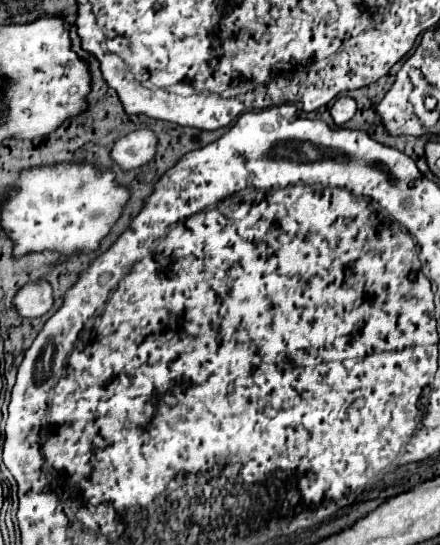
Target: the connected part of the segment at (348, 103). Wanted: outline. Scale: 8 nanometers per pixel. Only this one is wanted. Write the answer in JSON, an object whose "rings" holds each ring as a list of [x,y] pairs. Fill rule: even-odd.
{"rings":[[[344,95],[338,97],[330,109],[330,115],[336,125],[344,125],[346,121],[350,121],[354,117],[354,113],[356,113],[356,101],[350,97],[344,97]]]}

